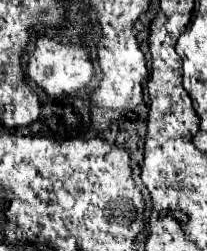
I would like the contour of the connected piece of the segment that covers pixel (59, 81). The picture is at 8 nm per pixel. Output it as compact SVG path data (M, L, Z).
M40 37L36 43L36 51L32 53L32 57L26 65L28 83L40 85L50 97L62 97L68 93L82 91L94 75L88 51L82 45L78 45L76 41L72 41L72 43L64 41L64 43L66 45L62 45L62 41L50 39L50 37Z

